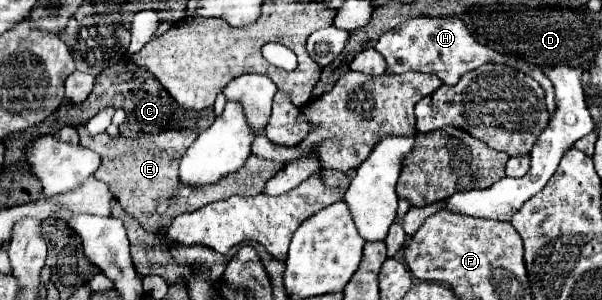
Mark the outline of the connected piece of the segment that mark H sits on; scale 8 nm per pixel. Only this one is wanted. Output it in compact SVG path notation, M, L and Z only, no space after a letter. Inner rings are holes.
M413 16L405 22L401 22L397 28L385 32L381 36L381 40L377 40L375 50L385 58L387 62L387 70L393 74L403 74L407 70L421 70L421 72L431 72L437 74L445 84L455 86L459 82L459 78L473 70L479 68L485 62L503 62L509 66L519 66L519 70L527 72L531 78L535 78L543 90L545 90L545 98L547 98L547 110L549 114L555 112L555 98L553 98L553 86L551 82L543 76L543 72L539 72L537 68L531 70L525 62L517 62L509 56L497 54L495 50L481 46L465 28L461 18L451 18L451 16Z

